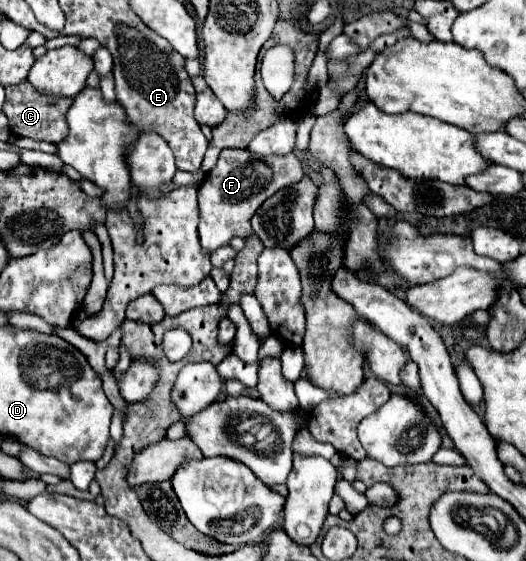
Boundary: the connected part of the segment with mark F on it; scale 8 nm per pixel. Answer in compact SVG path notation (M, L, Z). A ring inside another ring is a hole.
M223 149L217 165L207 173L199 187L199 237L205 251L227 245L231 237L251 235L251 217L263 205L265 199L277 191L301 181L303 169L299 159L289 153L285 157L259 157L247 153L247 149Z

